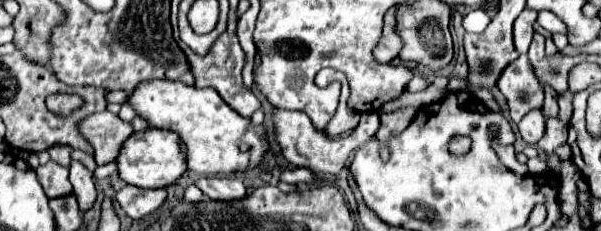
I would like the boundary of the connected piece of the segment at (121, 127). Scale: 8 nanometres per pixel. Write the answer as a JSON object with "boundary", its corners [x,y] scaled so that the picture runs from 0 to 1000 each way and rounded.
{"boundary":[[[166,481],[140,506],[130,532],[130,567],[153,628],[160,706],[173,714],[190,697],[190,680],[196,680],[196,645],[203,636],[203,610],[216,593],[220,550],[216,532],[200,524],[193,498],[180,481]]]}

